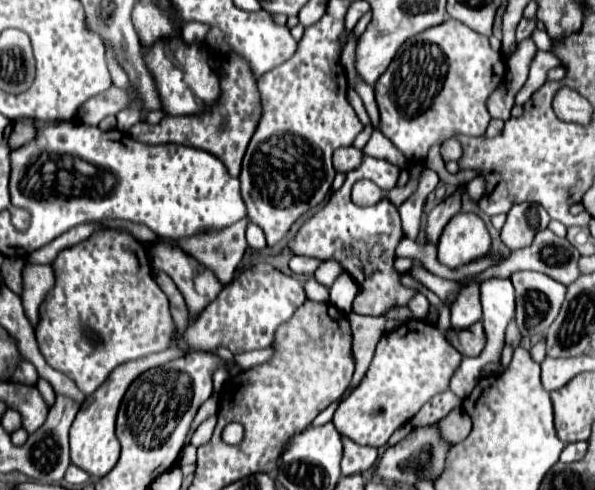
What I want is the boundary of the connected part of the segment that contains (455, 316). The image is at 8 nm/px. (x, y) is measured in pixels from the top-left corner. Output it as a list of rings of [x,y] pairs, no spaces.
[[[478,284],[466,286],[456,302],[450,306],[450,320],[454,330],[466,330],[474,322],[482,318],[482,308],[480,308],[480,298],[478,298]]]

